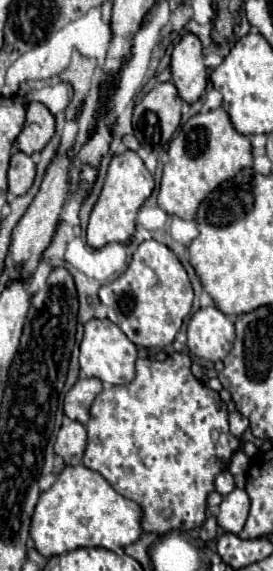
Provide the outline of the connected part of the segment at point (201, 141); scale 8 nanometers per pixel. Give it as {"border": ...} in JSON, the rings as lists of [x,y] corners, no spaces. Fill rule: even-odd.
{"border":[[[214,109],[208,113],[198,113],[190,117],[178,133],[172,137],[168,147],[168,163],[164,165],[158,205],[168,213],[192,221],[202,199],[216,189],[222,181],[234,177],[244,167],[252,165],[252,145],[250,139],[238,133],[224,109]]]}

